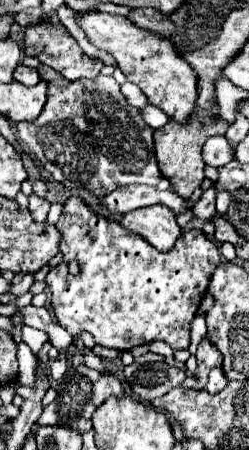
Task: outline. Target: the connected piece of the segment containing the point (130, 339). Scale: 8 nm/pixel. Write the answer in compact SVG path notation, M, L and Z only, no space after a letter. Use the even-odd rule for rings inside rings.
M71 195L67 199L63 207L63 217L59 217L55 227L63 235L59 249L65 259L61 265L47 273L45 283L51 289L53 313L61 327L65 327L71 335L87 331L93 335L95 343L119 351L145 345L157 339L167 341L173 349L189 347L189 323L195 317L203 295L207 293L207 285L215 267L221 261L217 245L201 229L185 231L179 239L179 247L161 253L153 249L151 243L141 239L141 235L133 235L129 229L121 227L119 221L95 213L79 195ZM69 261L77 261L81 265L79 275L69 273Z

